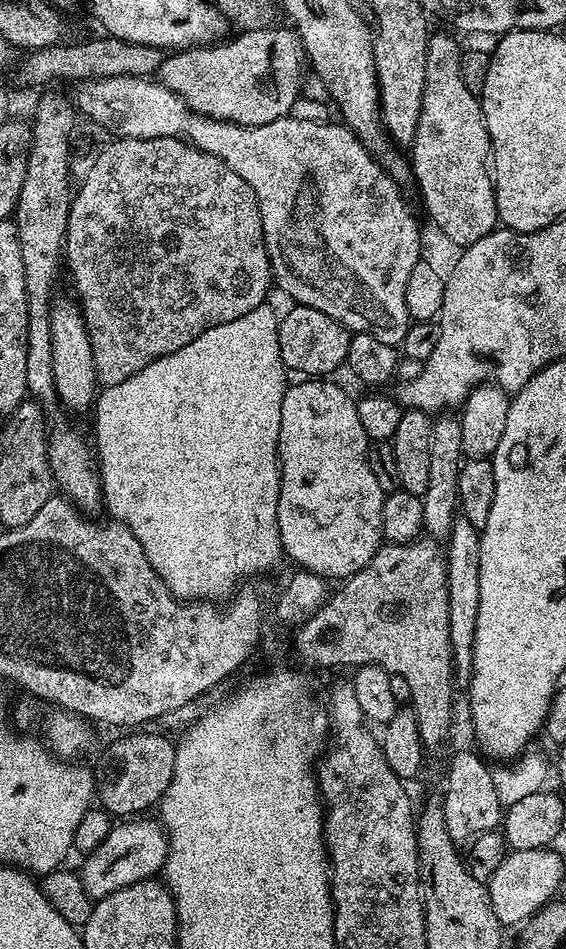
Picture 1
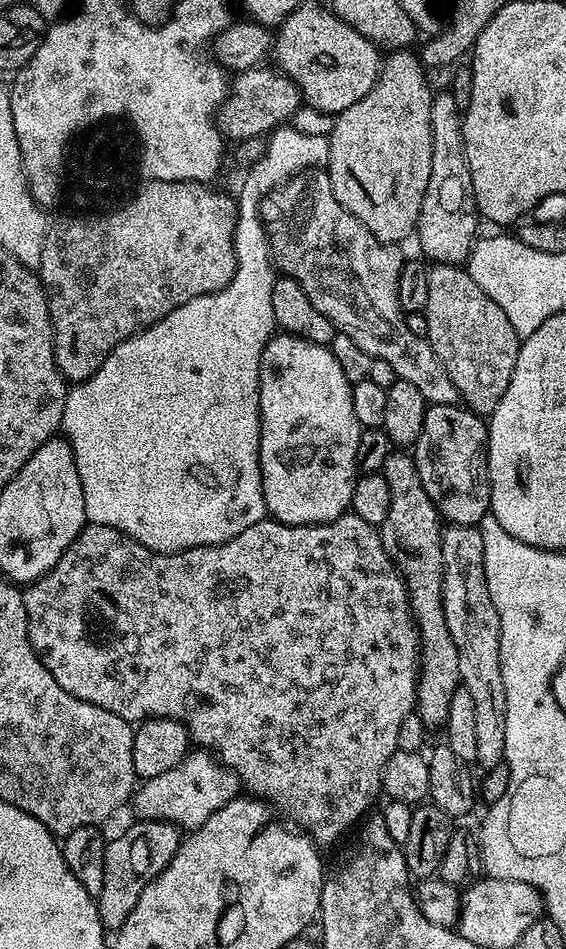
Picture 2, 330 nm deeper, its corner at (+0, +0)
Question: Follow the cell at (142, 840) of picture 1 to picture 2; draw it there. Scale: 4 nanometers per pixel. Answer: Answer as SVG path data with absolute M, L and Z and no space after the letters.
M207 750L189 751L187 758L178 762L174 770L158 774L158 778L143 781L137 787L131 801L136 807L136 816L141 820L166 820L181 830L200 828L214 810L222 810L232 800L241 795L240 777L220 763Z

